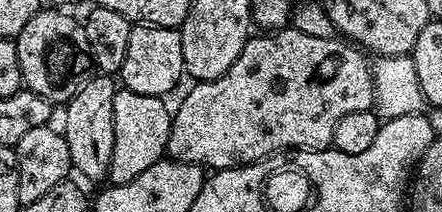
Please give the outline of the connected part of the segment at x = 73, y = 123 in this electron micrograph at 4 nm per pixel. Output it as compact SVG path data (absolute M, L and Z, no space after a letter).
M96 72L63 107L62 133L66 148L70 148L72 170L92 182L103 183L107 179L110 156L114 156L114 96L117 89L115 77Z

